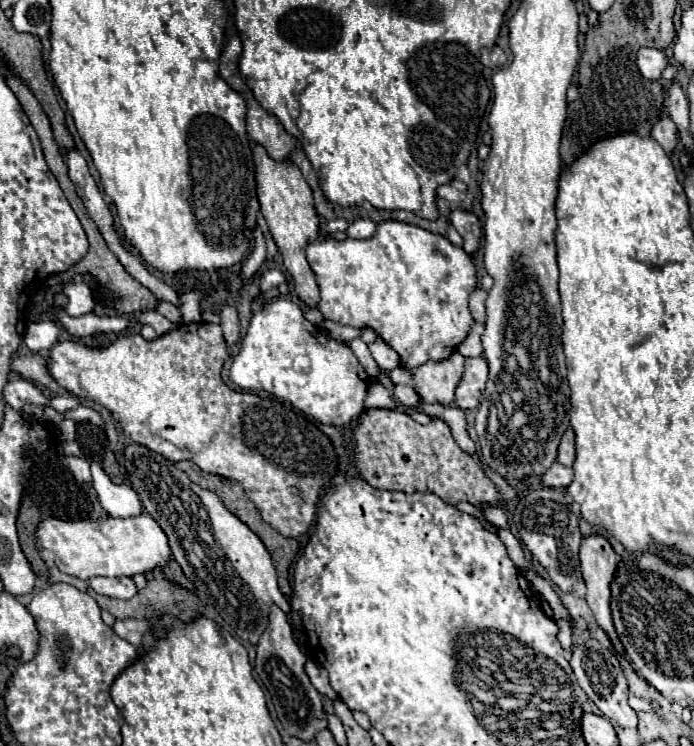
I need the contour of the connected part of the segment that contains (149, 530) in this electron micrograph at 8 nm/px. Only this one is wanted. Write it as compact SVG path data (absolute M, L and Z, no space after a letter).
M149 514L133 518L105 520L59 520L47 518L37 526L37 542L41 548L55 554L55 564L61 572L89 580L93 576L135 576L163 566L169 560L169 544L165 532Z

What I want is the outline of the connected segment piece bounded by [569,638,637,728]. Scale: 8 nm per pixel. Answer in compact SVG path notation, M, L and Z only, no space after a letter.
M587 638L583 644L573 646L575 658L569 658L569 664L573 668L573 674L577 678L577 684L585 690L587 698L597 704L597 708L603 712L605 718L611 722L617 722L623 728L635 728L637 726L637 714L629 706L629 686L627 678L623 674L623 668L619 664L619 658L613 650L605 648L597 638Z

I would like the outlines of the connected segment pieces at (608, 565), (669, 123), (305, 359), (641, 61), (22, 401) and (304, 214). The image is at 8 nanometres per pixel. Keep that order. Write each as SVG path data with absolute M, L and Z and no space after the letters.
M591 534L581 542L579 560L581 574L587 584L587 602L597 618L597 624L609 634L611 640L615 640L615 628L609 608L609 584L617 568L617 554L605 536Z
M663 116L651 130L651 136L663 146L667 154L673 154L677 150L677 126L669 116Z
M275 298L267 304L263 304L263 308L259 308L257 312L253 312L249 326L247 326L247 334L241 342L241 350L233 358L233 364L229 370L229 380L245 392L265 390L265 392L293 404L297 410L313 416L315 420L319 420L323 424L345 426L365 410L363 402L365 402L365 394L367 394L369 376L365 374L363 366L359 372L359 360L347 344L321 334L317 326L313 326L309 320L305 320L301 306L297 306L293 300Z
M639 48L639 52L635 54L635 66L647 80L659 80L667 64L667 56L657 48Z
M15 378L15 380L9 380L5 384L5 388L3 388L3 400L13 410L21 410L29 402L35 402L39 406L47 406L47 402L49 402L31 382L27 382L23 378Z
M255 146L253 162L255 162L257 198L259 198L259 204L261 204L261 214L267 222L267 226L269 226L269 232L271 232L275 244L279 246L279 250L283 254L287 274L293 280L293 286L295 286L299 300L307 308L317 308L317 304L321 300L319 288L317 288L313 272L307 264L307 258L305 258L307 244L315 242L317 236L319 236L319 216L317 216L315 206L313 206L313 192L311 192L309 184L305 182L305 178L301 176L297 166L293 166L287 160L285 162L271 160L267 156L265 148Z

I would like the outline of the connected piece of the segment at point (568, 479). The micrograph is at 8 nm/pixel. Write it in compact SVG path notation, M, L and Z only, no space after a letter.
M555 462L553 468L549 468L549 472L545 472L543 476L543 484L551 488L567 488L571 482L573 482L573 468L563 466L559 462Z

